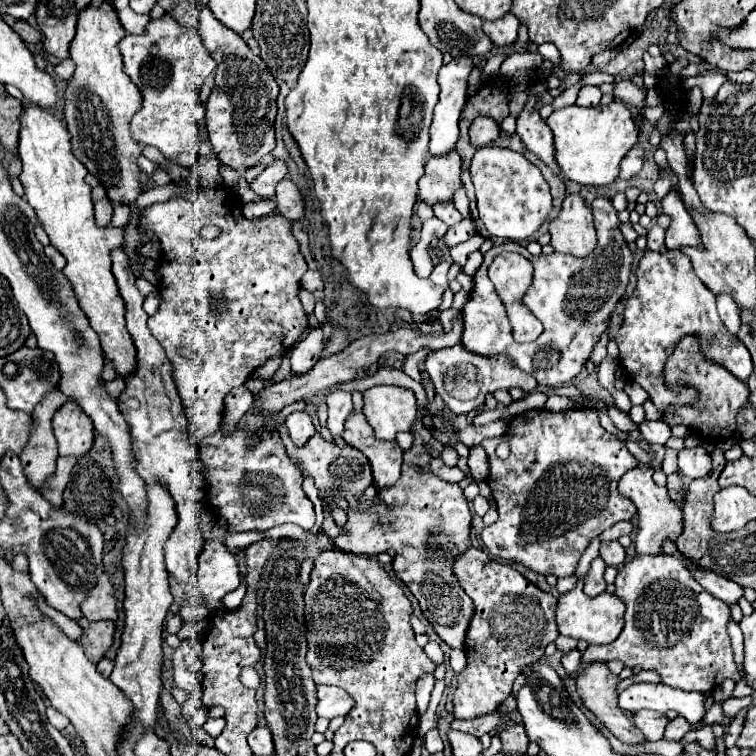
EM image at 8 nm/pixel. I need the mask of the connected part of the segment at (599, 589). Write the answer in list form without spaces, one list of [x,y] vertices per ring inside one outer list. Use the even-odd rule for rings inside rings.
[[[597,557],[591,563],[589,573],[585,575],[585,587],[583,587],[583,591],[585,591],[587,597],[597,597],[597,595],[601,595],[605,591],[607,583],[603,579],[603,573],[605,573],[605,563],[603,563],[601,557]]]

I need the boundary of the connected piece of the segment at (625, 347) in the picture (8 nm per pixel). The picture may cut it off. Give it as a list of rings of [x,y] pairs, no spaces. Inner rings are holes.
[[[645,251],[639,267],[637,267],[637,287],[627,301],[625,309],[625,321],[621,331],[615,335],[617,347],[619,347],[619,361],[623,363],[629,379],[637,381],[651,397],[655,407],[663,411],[667,405],[681,405],[691,403],[695,399],[693,389],[685,389],[683,393],[675,395],[663,387],[663,365],[677,345],[677,341],[687,335],[695,333],[699,337],[699,343],[703,347],[703,353],[707,359],[727,367],[735,377],[741,381],[747,381],[753,363],[747,347],[739,343],[735,335],[731,335],[719,315],[715,305],[715,295],[695,279],[695,271],[691,267],[691,259],[683,255],[681,251],[667,251],[667,253],[653,253]]]

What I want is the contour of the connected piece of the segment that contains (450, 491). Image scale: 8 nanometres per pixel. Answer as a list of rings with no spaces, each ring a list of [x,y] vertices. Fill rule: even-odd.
[[[415,435],[411,451],[403,453],[399,483],[379,491],[373,499],[373,509],[367,509],[367,499],[363,495],[357,497],[359,509],[347,511],[347,523],[343,525],[345,533],[333,539],[333,543],[339,549],[367,555],[394,549],[393,571],[415,595],[425,619],[451,649],[463,649],[465,633],[473,617],[473,603],[451,571],[453,553],[445,553],[439,547],[459,547],[459,553],[471,547],[471,511],[459,485],[445,483],[427,469],[429,459],[423,439]],[[417,465],[423,467],[423,473],[415,471]]]

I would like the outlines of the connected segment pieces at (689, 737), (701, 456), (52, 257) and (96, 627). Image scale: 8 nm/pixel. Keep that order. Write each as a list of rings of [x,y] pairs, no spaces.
[[[704,727],[702,729],[690,731],[681,739],[681,743],[684,746],[694,741],[699,741],[699,744],[705,749],[709,749],[706,744],[713,748],[715,746],[715,737],[712,727]]]
[[[703,447],[679,451],[679,471],[689,479],[705,477],[711,471],[711,457]]]
[[[47,245],[47,247],[45,247],[45,255],[47,255],[47,259],[49,259],[57,269],[63,269],[63,267],[65,267],[65,257],[63,257],[53,245]]]
[[[85,617],[79,619],[79,625],[83,627],[83,637],[79,639],[79,643],[83,645],[87,657],[97,663],[113,643],[115,625],[113,621],[89,621]]]

